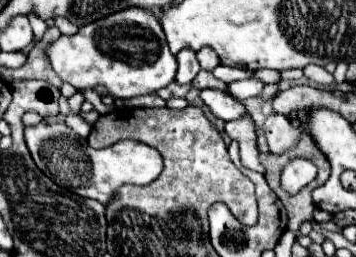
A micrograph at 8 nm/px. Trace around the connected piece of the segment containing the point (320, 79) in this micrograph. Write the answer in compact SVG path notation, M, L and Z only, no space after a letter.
M306 65L302 71L304 71L304 77L308 77L316 85L326 85L326 87L334 85L334 77L320 65Z

